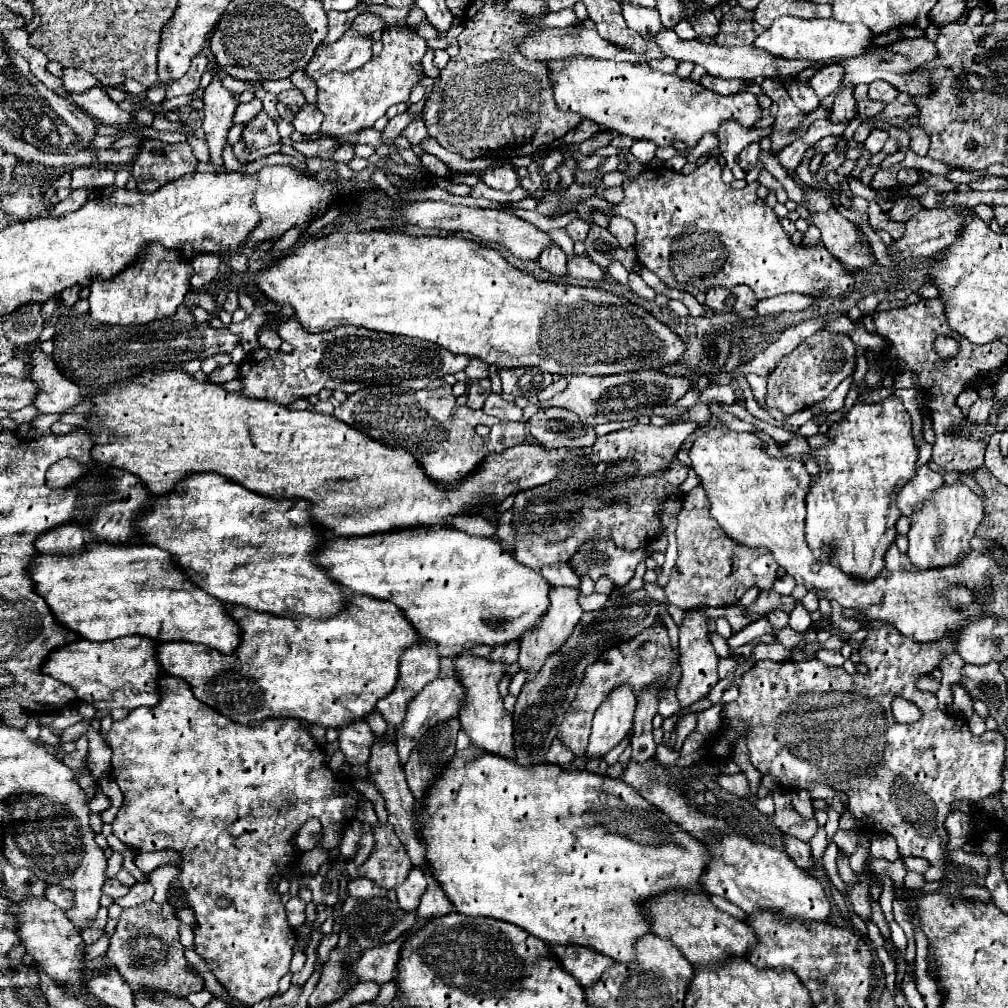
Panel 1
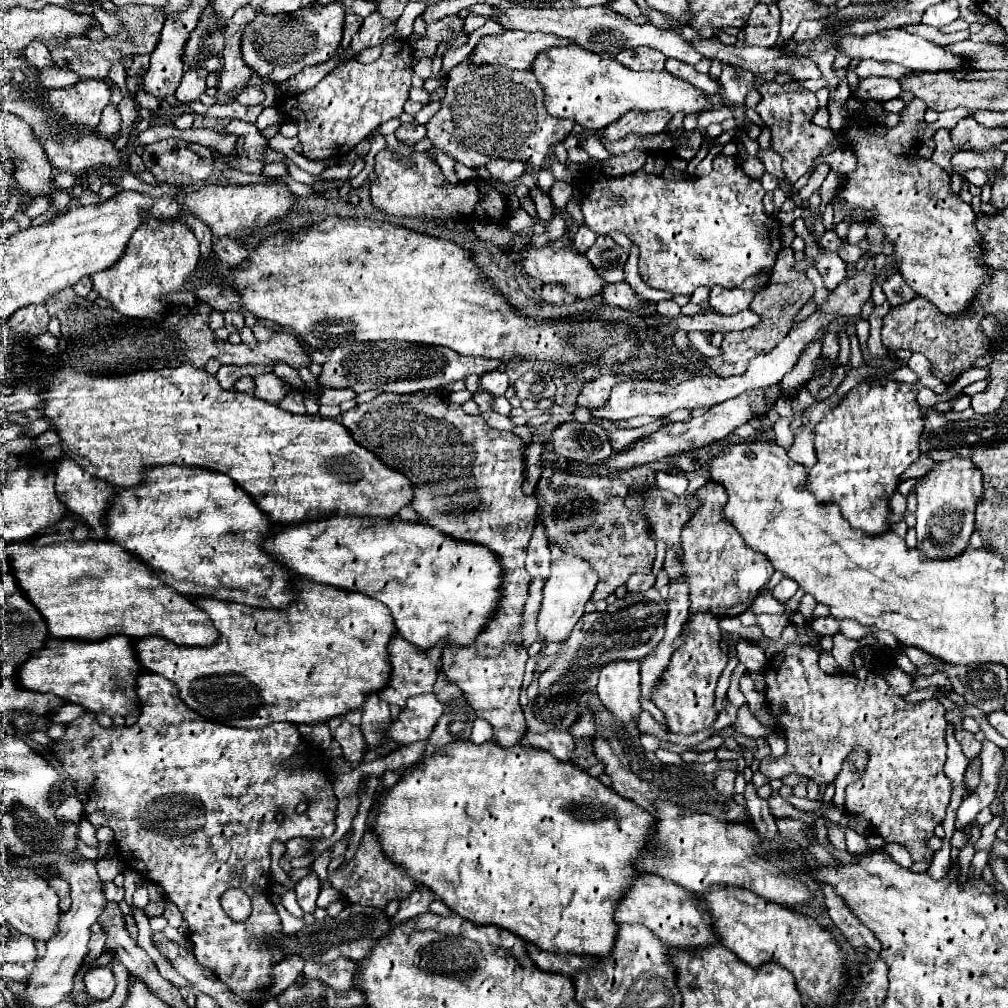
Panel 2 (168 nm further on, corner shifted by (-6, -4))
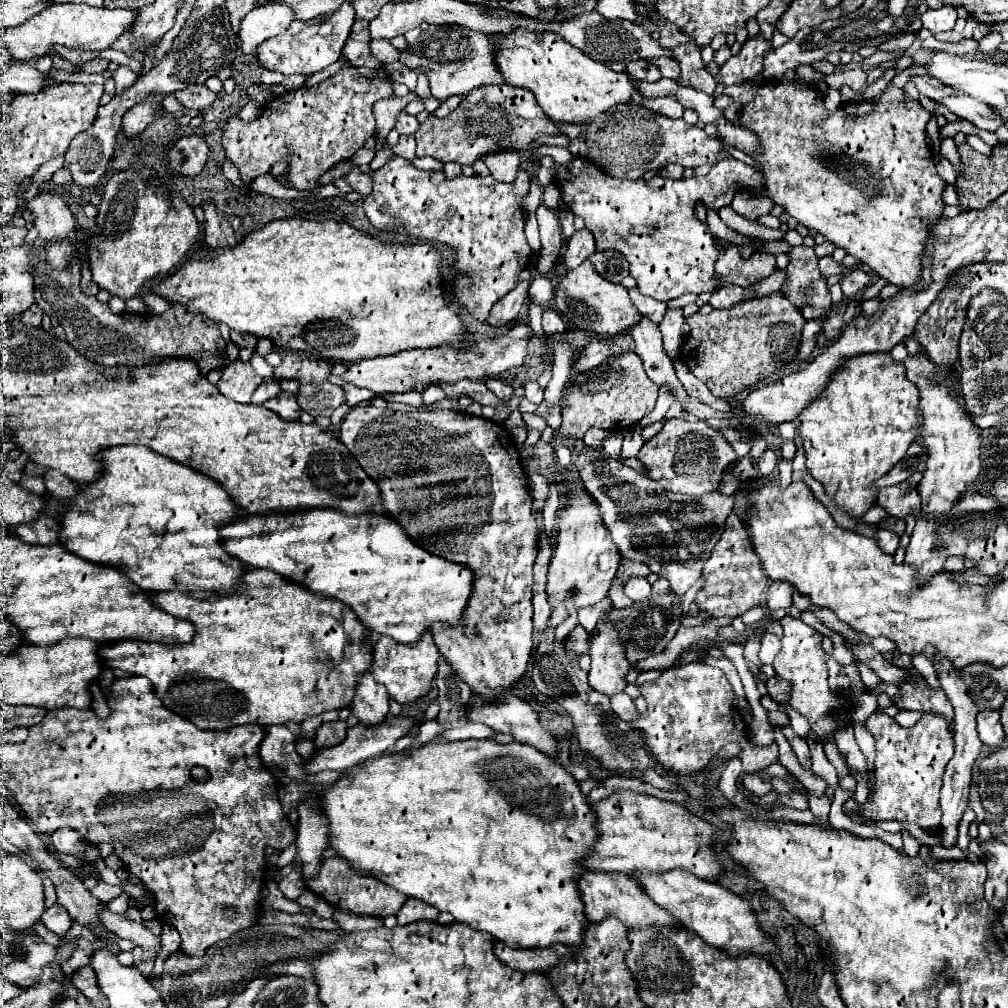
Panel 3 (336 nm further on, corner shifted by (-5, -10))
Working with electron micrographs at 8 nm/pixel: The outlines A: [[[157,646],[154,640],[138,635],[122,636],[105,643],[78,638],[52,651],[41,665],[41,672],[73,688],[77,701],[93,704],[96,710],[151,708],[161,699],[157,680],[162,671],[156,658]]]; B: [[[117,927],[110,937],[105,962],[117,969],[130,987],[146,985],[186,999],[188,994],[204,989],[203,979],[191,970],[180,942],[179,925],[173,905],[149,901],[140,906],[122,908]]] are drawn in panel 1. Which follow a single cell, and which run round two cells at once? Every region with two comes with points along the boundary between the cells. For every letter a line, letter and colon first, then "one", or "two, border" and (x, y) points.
A: one
B: one

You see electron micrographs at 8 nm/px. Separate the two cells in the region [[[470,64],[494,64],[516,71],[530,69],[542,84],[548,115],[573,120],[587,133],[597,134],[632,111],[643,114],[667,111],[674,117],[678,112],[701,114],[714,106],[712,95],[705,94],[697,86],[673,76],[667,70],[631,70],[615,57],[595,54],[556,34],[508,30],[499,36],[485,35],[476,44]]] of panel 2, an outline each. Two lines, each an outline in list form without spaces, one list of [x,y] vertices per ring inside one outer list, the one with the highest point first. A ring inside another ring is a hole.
[[[508,30],[499,36],[483,36],[471,54],[470,64],[494,64],[523,71],[530,69],[543,52],[572,44],[571,40],[559,38],[556,34]]]
[[[574,44],[543,52],[530,70],[542,84],[548,115],[573,120],[587,133],[597,134],[632,111],[643,114],[667,111],[674,117],[678,112],[701,114],[714,106],[712,95],[667,70],[631,70],[615,57],[607,58]]]

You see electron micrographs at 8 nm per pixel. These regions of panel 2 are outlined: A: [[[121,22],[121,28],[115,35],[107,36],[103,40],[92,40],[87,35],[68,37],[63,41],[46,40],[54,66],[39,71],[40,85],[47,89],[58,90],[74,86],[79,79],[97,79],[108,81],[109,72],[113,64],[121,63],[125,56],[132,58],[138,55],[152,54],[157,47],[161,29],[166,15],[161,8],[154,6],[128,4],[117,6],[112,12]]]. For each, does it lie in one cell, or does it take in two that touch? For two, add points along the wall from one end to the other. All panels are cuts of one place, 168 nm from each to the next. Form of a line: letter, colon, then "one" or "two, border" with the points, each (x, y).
A: two, border (54, 65), (71, 69), (80, 78)

